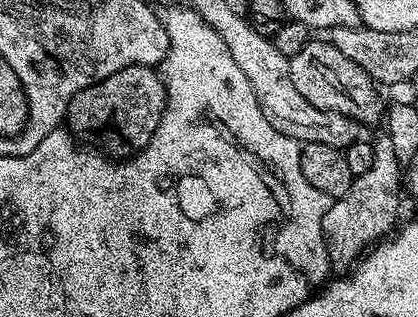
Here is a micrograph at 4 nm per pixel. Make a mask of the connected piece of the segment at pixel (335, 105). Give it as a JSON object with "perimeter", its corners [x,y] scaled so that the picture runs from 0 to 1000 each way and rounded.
{"perimeter":[[[789,126],[734,132],[720,164],[694,183],[691,240],[711,290],[720,290],[720,303],[730,303],[749,341],[823,360],[828,372],[847,372],[861,391],[897,385],[904,372],[909,382],[919,369],[921,322],[907,312],[907,297],[897,287],[897,249],[885,246],[861,208],[844,202],[835,177],[806,164]]]}

